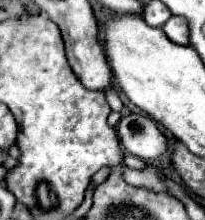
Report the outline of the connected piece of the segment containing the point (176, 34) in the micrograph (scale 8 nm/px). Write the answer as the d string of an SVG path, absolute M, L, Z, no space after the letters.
M173 16L165 22L163 32L175 44L189 44L189 24L183 16Z

